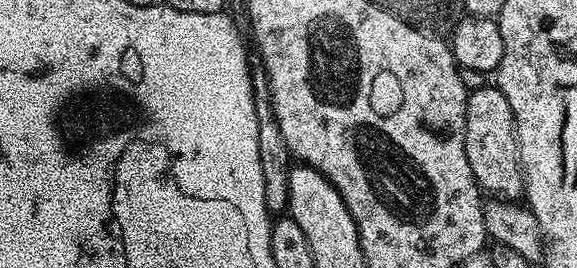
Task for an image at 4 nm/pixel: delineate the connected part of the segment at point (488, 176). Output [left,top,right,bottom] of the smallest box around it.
[460,86,520,202]

